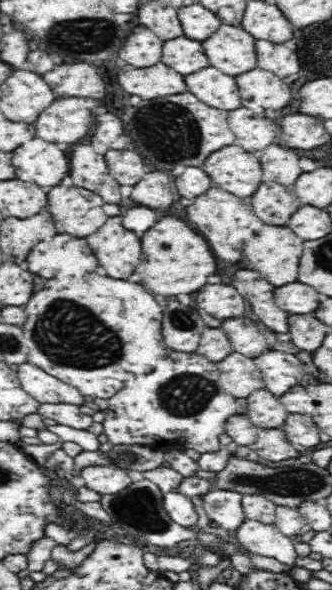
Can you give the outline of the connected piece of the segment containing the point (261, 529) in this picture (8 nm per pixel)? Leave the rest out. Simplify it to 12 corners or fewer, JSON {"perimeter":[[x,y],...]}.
{"perimeter":[[246,519],[237,531],[247,554],[294,566],[293,539],[275,523]]}

